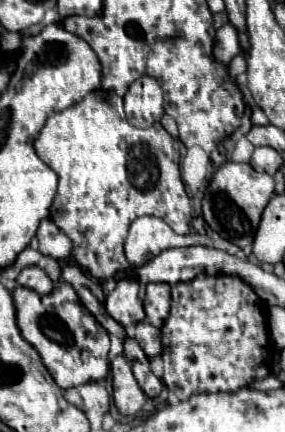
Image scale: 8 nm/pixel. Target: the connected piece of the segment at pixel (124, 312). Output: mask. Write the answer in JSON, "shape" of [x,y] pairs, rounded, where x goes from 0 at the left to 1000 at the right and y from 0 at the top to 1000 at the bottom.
{"shape":[[[425,646],[411,664],[375,683],[375,725],[439,757],[481,752],[509,743],[502,701],[488,692],[488,650],[481,646]]]}

